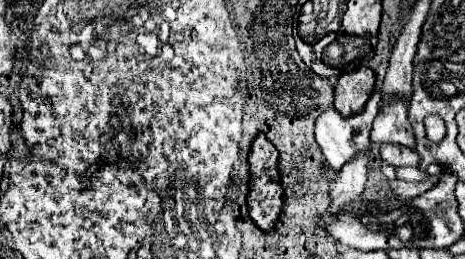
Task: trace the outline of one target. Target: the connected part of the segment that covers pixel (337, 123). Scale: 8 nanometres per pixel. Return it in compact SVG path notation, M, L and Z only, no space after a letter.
M378 91L368 99L366 109L362 111L362 115L354 115L350 119L338 115L338 111L328 109L324 111L318 121L316 121L316 141L324 153L326 163L334 169L340 171L348 161L352 161L354 157L358 157L360 153L366 153L370 149L370 129L372 129L372 121L378 115Z

